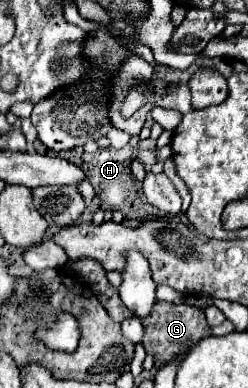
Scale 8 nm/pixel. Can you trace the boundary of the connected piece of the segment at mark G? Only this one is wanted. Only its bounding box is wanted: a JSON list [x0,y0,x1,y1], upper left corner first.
[142,301,210,371]

